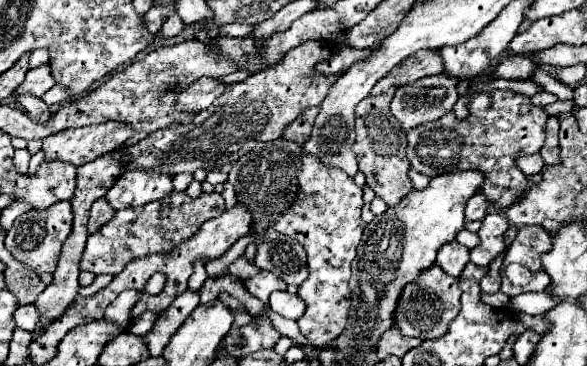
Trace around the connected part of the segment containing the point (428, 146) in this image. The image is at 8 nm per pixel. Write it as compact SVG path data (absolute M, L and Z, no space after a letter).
M514 91L476 93L470 97L468 111L470 115L466 119L456 119L450 111L436 121L422 123L422 127L408 131L406 155L412 169L426 177L468 169L480 171L484 183L478 193L484 193L486 199L500 209L510 207L528 189L528 179L514 161L520 155L534 155L540 151L545 141L544 127L548 115L542 107L532 105L530 97Z

